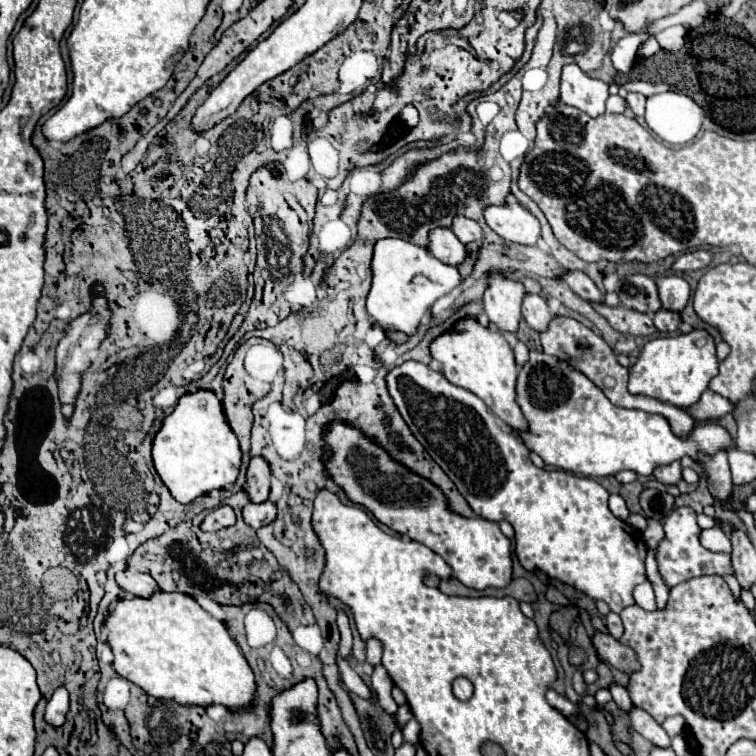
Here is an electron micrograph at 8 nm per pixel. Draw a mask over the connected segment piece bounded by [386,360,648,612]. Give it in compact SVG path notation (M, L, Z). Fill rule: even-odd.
M404 362L396 366L386 378L388 390L410 426L412 434L434 458L434 462L456 484L476 516L492 522L506 520L516 530L516 556L526 570L540 568L550 578L574 586L582 594L604 600L612 612L622 612L634 604L634 586L646 580L644 558L646 544L638 530L616 518L608 508L608 492L594 478L574 476L562 470L546 472L536 468L530 460L530 450L518 442L504 422L490 412L490 408L472 392L450 384L440 372L430 370L420 362Z

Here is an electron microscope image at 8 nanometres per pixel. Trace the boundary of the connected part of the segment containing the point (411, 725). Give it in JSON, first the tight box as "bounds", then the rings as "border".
{"bounds":[402,718,420,744],"border":[[[412,718],[406,722],[406,726],[402,728],[402,734],[404,734],[404,740],[410,742],[410,744],[418,744],[420,742],[420,724]]]}

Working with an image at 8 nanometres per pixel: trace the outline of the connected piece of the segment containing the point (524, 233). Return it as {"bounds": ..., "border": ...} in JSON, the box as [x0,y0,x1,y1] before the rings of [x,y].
{"bounds":[484,202,540,246],"border":[[[518,202],[504,206],[488,206],[484,212],[488,226],[508,242],[522,246],[536,246],[540,240],[540,222]]]}

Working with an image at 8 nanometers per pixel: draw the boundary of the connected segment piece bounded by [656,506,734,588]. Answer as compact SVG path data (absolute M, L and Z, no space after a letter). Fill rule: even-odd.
M678 508L674 510L666 520L664 520L664 530L666 536L656 548L656 560L658 560L658 572L668 588L674 588L680 582L686 582L696 576L704 574L716 574L716 576L726 576L734 574L730 554L726 552L710 552L700 544L700 532L702 528L696 524L696 512L692 508Z

